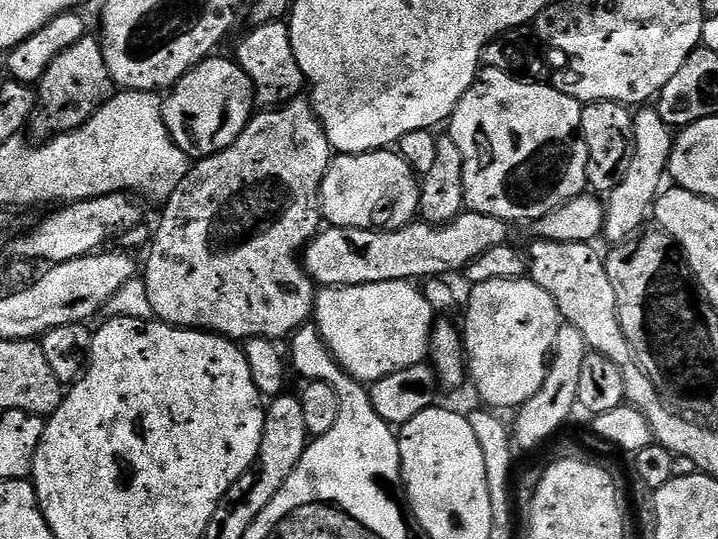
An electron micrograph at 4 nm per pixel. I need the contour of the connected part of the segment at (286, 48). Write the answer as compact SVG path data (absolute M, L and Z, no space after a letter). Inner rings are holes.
M270 22L257 24L240 40L234 59L241 70L250 78L252 89L256 92L256 102L261 109L278 108L297 99L305 91L306 81L298 58L294 58L294 46L290 42L290 30L287 23Z

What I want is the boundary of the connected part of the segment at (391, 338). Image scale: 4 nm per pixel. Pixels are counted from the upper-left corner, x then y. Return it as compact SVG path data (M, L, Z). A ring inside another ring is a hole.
M406 280L362 286L324 286L316 293L314 324L333 358L361 382L381 380L427 357L434 313L423 291Z

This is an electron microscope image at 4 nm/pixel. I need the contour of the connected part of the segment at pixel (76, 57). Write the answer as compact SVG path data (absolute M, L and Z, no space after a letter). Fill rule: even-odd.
M86 34L78 42L74 42L70 50L54 58L54 62L50 62L46 74L38 82L38 103L36 113L30 121L30 132L33 132L40 142L47 142L64 132L73 132L76 128L81 128L113 94L114 85L110 78L110 70L106 70L104 48L95 35L92 37L92 34Z

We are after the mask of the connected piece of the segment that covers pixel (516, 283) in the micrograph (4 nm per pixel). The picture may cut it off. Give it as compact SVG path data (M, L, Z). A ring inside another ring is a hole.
M531 278L519 280L495 280L494 282L482 282L471 285L472 293L468 296L468 313L462 323L462 335L464 337L464 350L470 384L476 387L476 392L485 400L487 407L492 410L500 408L519 409L542 386L542 382L548 376L550 353L556 347L558 330L562 323L562 317L554 298L542 290Z

